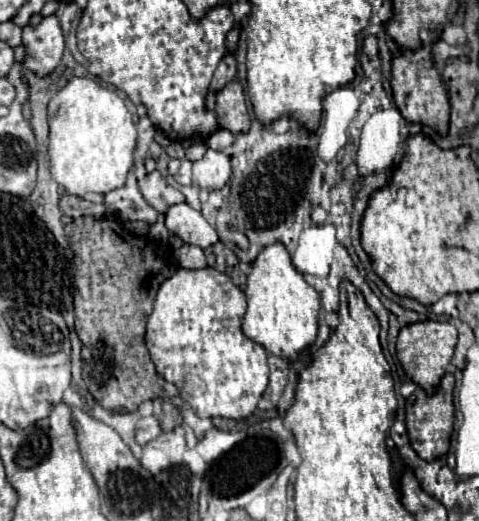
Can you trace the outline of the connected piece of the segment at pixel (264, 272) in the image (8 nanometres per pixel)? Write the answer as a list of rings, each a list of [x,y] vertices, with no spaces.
[[[282,243],[262,247],[246,277],[244,293],[248,299],[248,309],[242,321],[242,331],[252,341],[260,343],[268,353],[284,359],[296,359],[298,353],[316,339],[320,295],[292,265],[290,253]]]

